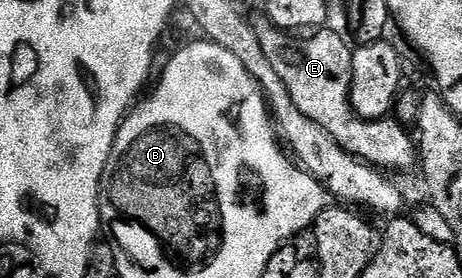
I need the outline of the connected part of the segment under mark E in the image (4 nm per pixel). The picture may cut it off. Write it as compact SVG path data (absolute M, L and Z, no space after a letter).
M265 17L254 19L252 24L264 49L264 56L268 57L268 65L272 65L276 76L284 81L284 89L288 89L288 97L292 97L296 109L320 125L320 129L324 129L324 133L328 133L336 145L363 163L387 172L410 171L419 166L420 152L415 136L411 132L409 135L397 118L369 120L355 115L350 104L354 53L339 32L318 29L313 33L291 33L275 27Z

